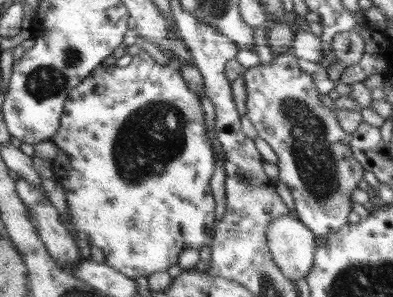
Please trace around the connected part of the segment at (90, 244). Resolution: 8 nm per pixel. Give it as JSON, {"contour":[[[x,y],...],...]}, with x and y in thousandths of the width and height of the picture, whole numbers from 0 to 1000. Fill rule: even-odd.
{"contour":[[[356,172],[336,192],[333,212],[321,222],[252,222],[201,276],[176,310],[165,340],[160,380],[153,387],[153,434],[142,455],[125,468],[145,488],[142,539],[130,542],[130,576],[140,606],[155,616],[165,643],[176,758],[191,771],[188,808],[206,852],[206,865],[224,872],[232,838],[247,832],[262,845],[270,882],[293,909],[331,936],[379,929],[394,912],[425,912],[430,899],[453,886],[455,855],[471,835],[511,838],[519,825],[537,825],[547,741],[547,670],[532,630],[532,609],[550,552],[539,481],[519,421],[519,374],[509,330],[476,293],[455,232],[438,219],[399,215],[372,172]]]}

